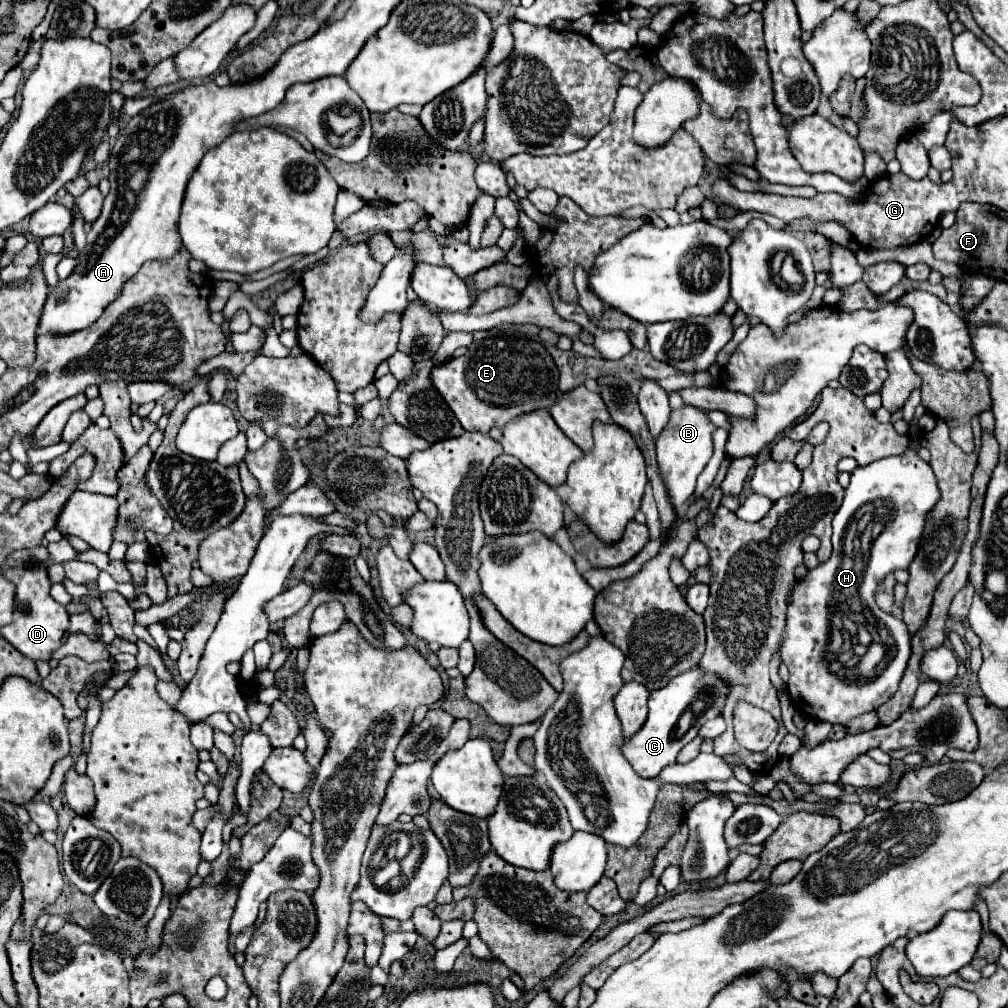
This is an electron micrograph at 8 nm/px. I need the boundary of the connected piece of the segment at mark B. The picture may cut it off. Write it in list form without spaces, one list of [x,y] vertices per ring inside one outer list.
[[[682,405],[682,409],[676,409],[670,413],[670,421],[656,441],[656,453],[658,453],[662,479],[668,487],[670,501],[676,509],[680,509],[686,503],[686,499],[694,493],[696,479],[712,457],[712,449],[714,449],[712,431],[716,429],[718,427],[708,419],[708,413],[692,405]]]

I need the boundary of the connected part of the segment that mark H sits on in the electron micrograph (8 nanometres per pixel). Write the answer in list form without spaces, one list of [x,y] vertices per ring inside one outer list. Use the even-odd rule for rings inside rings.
[[[908,447],[904,455],[884,457],[866,467],[856,467],[850,473],[850,485],[832,521],[832,557],[808,571],[796,585],[792,603],[788,605],[780,653],[790,673],[788,693],[792,705],[804,717],[844,725],[862,713],[878,709],[878,705],[884,705],[898,691],[898,683],[910,659],[910,633],[900,617],[884,613],[876,605],[874,591],[886,573],[908,569],[924,531],[926,511],[932,511],[938,499],[940,487],[936,475],[932,467],[918,457],[914,447]],[[842,601],[862,601],[864,615],[872,615],[868,619],[876,621],[876,635],[882,635],[886,649],[882,673],[864,685],[856,681],[856,675],[852,679],[832,673],[824,661],[830,643],[830,619],[834,607]]]

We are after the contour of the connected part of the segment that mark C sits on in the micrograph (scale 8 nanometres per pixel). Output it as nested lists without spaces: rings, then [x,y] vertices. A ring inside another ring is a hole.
[[[692,667],[692,669],[676,675],[674,681],[670,681],[666,687],[652,691],[648,698],[649,711],[644,727],[622,747],[624,757],[634,767],[634,771],[640,777],[650,779],[650,777],[656,777],[664,767],[674,765],[678,751],[698,735],[700,727],[708,719],[714,719],[722,713],[728,691],[730,689],[728,689],[726,681],[722,681],[720,677],[706,673],[704,669],[698,669],[698,667]],[[684,713],[690,715],[690,727],[686,731],[680,727],[680,719]]]

